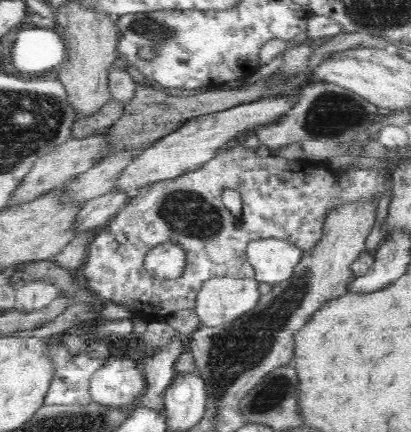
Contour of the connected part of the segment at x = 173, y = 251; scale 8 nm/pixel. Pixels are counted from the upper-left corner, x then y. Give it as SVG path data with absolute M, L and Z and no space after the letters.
M168 241L152 247L146 253L144 261L144 267L150 275L169 282L182 275L186 254L178 243Z

